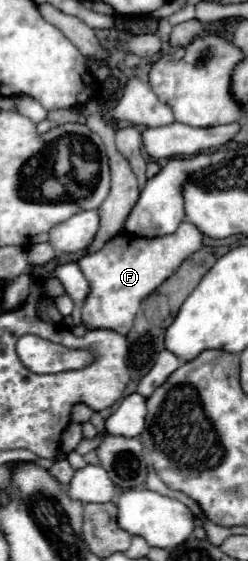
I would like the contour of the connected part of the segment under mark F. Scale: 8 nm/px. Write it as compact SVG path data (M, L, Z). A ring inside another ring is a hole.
M190 221L180 223L178 231L162 237L132 237L124 247L116 241L108 241L102 251L86 255L78 261L82 273L90 283L90 293L82 305L84 325L88 329L102 327L126 335L132 321L140 309L142 299L146 299L154 289L158 289L168 277L172 277L182 261L202 247L202 233Z

